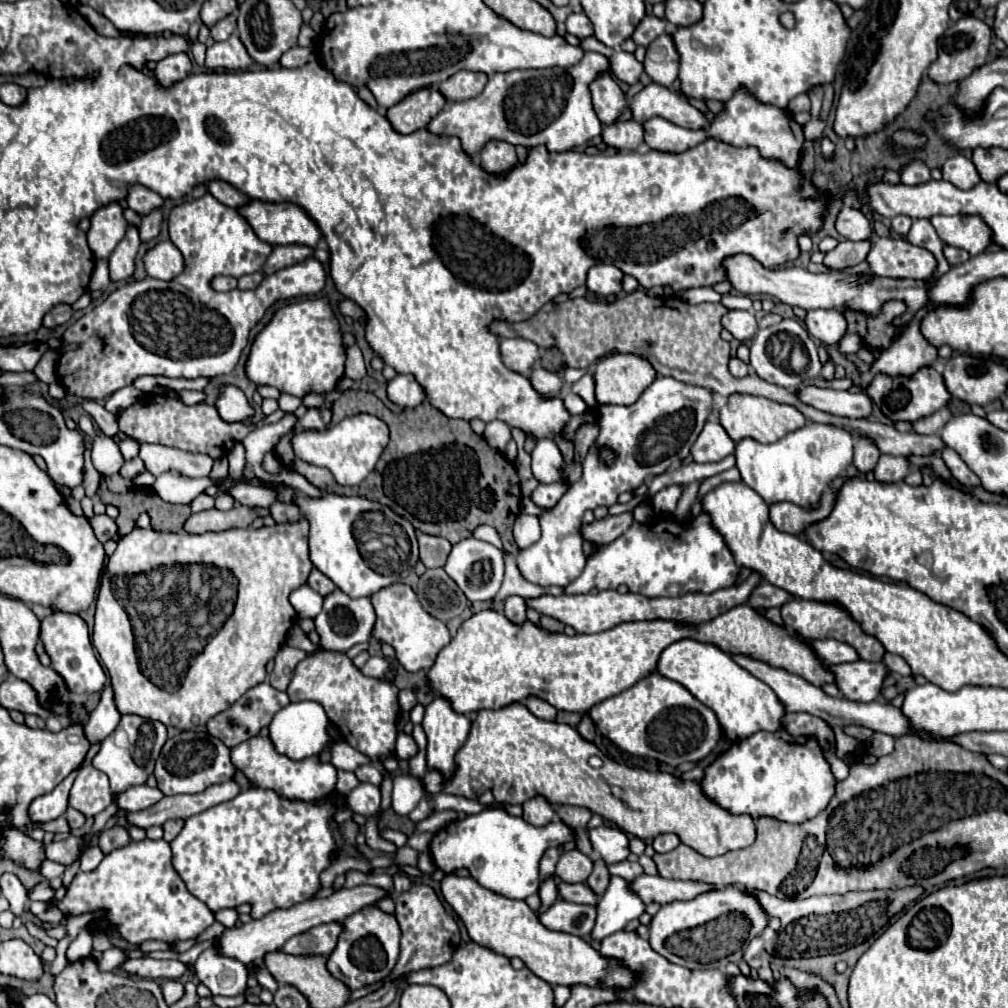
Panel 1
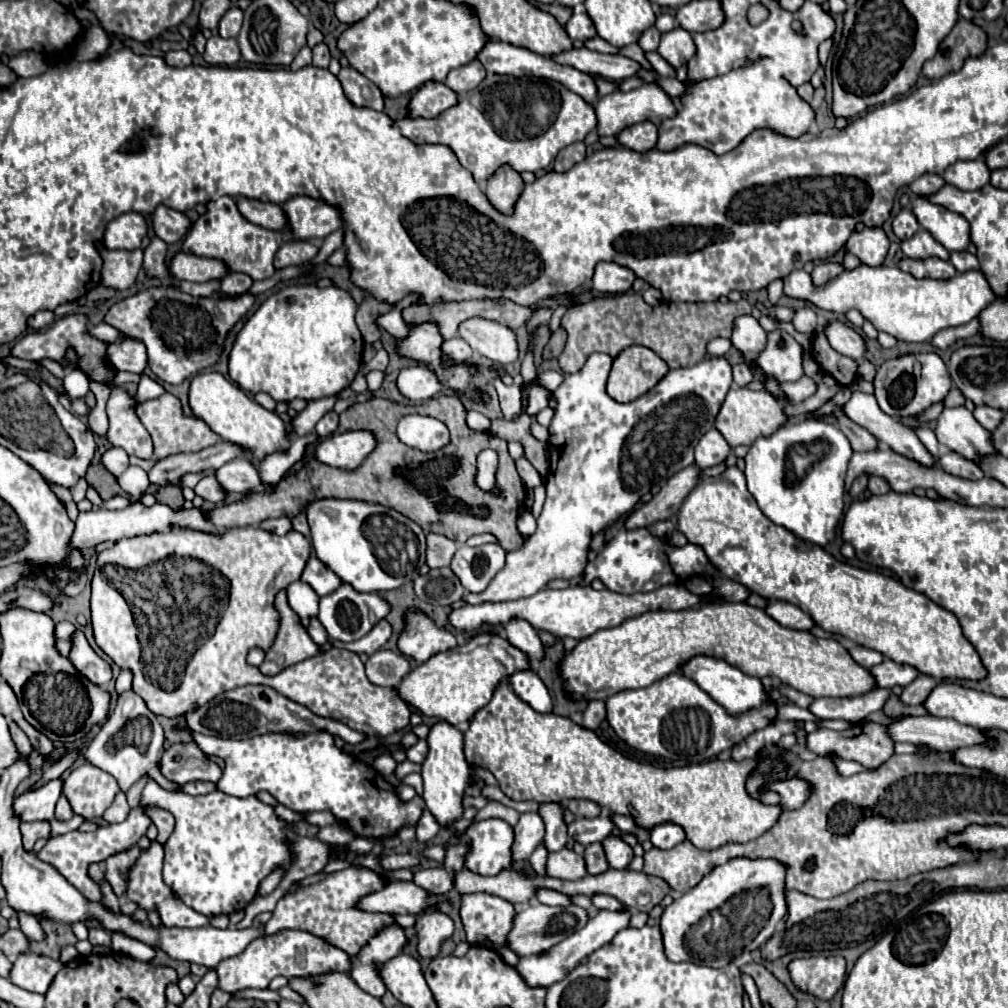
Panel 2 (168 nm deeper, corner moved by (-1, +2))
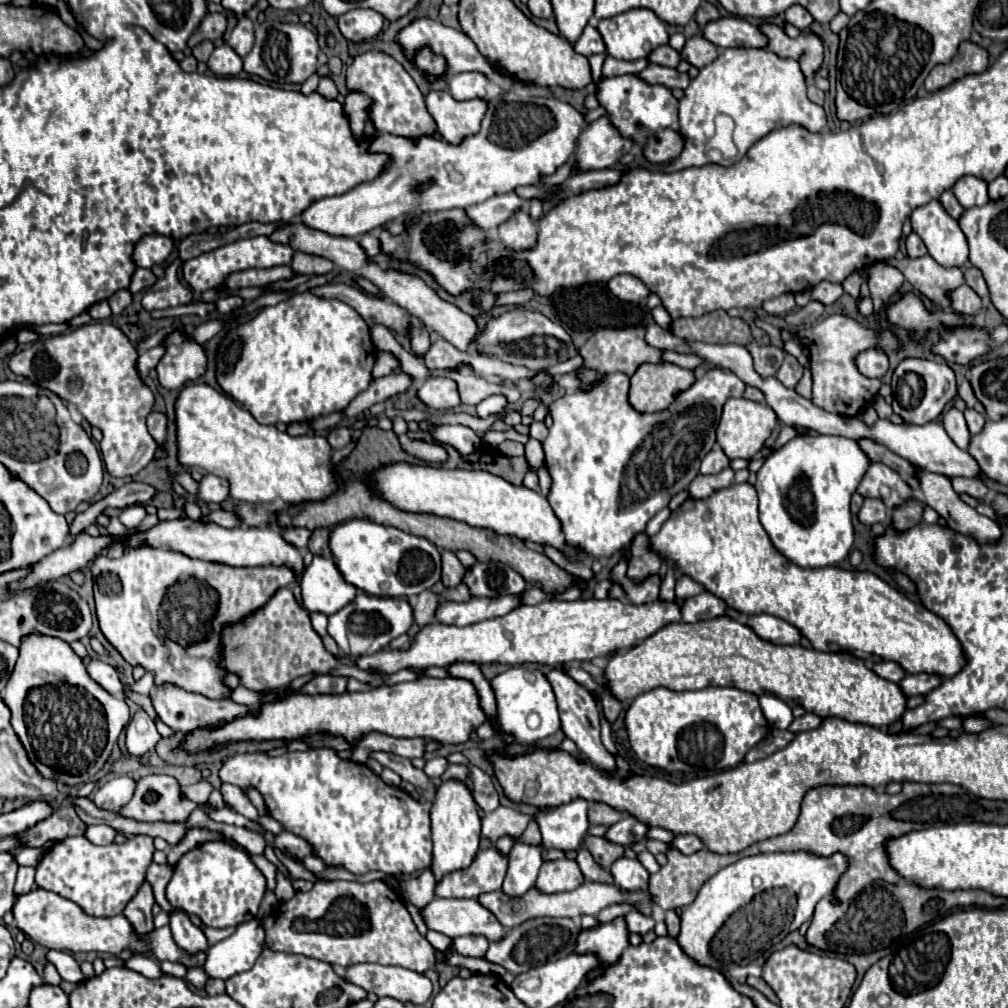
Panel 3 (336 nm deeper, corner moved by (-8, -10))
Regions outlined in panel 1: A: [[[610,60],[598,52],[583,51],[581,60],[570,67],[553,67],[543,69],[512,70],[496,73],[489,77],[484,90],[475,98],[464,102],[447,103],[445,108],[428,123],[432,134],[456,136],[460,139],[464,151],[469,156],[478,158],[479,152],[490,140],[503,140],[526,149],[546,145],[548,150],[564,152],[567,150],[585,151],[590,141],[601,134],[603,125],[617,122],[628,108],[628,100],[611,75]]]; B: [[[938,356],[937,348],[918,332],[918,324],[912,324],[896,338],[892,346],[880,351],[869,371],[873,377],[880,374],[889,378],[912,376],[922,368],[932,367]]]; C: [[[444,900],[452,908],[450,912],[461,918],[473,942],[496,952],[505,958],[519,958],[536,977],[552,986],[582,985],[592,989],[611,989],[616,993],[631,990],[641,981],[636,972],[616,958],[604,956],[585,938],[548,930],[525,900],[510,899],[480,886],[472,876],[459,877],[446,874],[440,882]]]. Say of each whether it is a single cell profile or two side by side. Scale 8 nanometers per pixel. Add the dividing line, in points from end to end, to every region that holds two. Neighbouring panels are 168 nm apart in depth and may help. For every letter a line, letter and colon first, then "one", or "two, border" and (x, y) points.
A: two, border (610, 73), (602, 73), (589, 86), (591, 103), (602, 125)
B: one
C: one

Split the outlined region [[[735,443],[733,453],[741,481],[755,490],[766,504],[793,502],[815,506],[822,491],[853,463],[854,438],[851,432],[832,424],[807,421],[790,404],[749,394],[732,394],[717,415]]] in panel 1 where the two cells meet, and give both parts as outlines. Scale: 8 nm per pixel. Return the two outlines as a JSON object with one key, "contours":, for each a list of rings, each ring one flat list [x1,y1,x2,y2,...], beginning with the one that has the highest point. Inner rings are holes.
{"contours":[[[732,394,728,404,719,410,717,418,734,443,742,438,752,438,762,444,772,444,807,424,806,416,796,406,749,394]],[[807,421,804,428,786,434,784,438,772,444,762,444,752,438,742,438,739,442,735,442,733,454,736,457,735,464,742,476,741,481,755,490,766,504,786,501,811,507,816,505,822,491,829,487,836,477,844,475,846,468,853,463,854,438,855,435,842,427]]]}

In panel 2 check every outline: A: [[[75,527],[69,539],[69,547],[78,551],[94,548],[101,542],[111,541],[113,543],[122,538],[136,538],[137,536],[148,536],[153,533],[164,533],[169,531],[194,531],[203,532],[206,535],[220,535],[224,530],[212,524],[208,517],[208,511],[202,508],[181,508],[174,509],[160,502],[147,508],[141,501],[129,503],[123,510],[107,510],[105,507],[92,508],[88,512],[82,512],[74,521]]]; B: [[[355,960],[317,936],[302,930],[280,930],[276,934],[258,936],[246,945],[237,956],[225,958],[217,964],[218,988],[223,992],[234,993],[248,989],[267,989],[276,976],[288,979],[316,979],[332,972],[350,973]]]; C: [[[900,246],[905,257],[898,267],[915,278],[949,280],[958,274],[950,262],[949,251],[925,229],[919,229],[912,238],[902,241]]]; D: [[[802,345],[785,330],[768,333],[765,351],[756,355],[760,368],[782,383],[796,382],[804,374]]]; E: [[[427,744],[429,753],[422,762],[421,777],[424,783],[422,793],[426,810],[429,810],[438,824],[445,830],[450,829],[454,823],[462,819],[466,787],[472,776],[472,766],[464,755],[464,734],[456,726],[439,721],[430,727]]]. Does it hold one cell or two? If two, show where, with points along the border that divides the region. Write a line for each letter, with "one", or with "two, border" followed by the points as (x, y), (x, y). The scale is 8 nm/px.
A: one
B: one
C: two, border (905, 257), (922, 259), (934, 256), (949, 261)
D: one
E: one

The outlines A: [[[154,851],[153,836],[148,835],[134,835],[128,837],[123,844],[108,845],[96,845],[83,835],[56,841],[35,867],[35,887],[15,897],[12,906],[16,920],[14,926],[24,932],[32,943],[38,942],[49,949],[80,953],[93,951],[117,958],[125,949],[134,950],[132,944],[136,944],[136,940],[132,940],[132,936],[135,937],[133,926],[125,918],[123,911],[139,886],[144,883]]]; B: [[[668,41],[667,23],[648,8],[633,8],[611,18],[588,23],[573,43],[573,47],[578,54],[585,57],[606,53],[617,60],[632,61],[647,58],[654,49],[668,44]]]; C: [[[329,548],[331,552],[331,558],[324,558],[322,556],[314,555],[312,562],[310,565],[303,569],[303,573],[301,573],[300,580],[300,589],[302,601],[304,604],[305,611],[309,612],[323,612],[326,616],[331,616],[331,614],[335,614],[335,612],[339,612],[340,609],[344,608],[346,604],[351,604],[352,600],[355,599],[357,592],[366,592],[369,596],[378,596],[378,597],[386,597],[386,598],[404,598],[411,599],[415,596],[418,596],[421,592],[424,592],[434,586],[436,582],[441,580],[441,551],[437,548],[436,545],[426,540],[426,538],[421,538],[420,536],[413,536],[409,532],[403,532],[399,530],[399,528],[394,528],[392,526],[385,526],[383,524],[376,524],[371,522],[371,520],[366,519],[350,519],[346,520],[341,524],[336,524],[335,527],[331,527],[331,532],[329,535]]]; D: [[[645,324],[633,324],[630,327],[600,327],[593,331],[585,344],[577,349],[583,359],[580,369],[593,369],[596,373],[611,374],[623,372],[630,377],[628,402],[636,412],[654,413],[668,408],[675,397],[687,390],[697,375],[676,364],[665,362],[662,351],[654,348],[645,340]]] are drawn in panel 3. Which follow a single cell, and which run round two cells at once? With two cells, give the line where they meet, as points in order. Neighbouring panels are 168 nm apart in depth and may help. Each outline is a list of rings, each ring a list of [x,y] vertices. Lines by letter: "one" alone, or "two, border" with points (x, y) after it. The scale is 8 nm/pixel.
A: two, border (35, 885), (55, 891), (75, 901), (88, 914), (108, 916), (117, 913), (122, 914)
B: two, border (595, 23), (595, 28), (603, 40), (606, 53)
C: two, border (332, 558), (341, 576), (359, 590)
D: two, border (664, 362), (644, 362), (633, 372), (631, 377)

